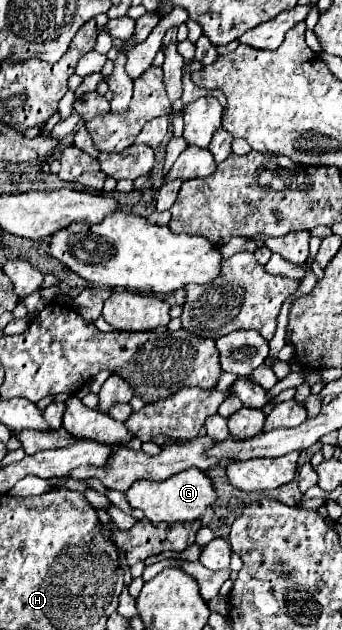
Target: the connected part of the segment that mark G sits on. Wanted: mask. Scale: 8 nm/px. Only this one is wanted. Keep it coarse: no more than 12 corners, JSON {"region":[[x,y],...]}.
{"region":[[185,469],[135,481],[125,499],[153,523],[195,521],[215,501],[211,479]]}

